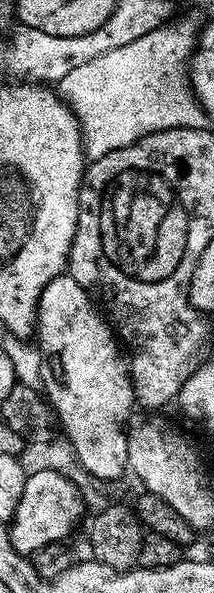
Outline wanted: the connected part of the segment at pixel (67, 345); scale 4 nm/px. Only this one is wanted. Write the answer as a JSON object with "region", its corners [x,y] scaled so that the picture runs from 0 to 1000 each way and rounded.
{"region":[[[318,460],[266,464],[192,491],[192,511],[173,516],[164,578],[192,594],[201,664],[248,688],[280,725],[285,720],[304,725],[383,791],[453,808],[547,808],[565,799],[589,799],[603,786],[593,715],[631,688],[603,614],[505,536]]]}

